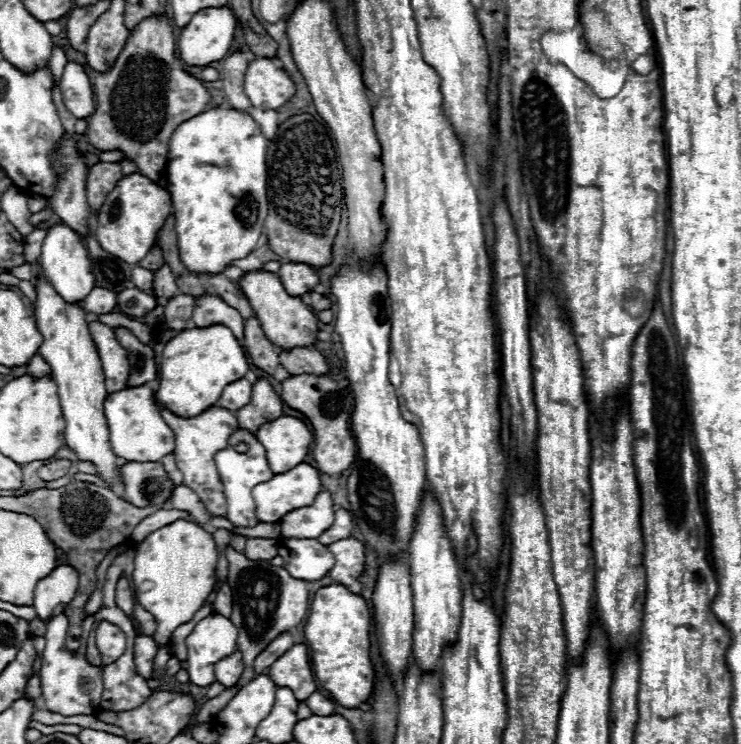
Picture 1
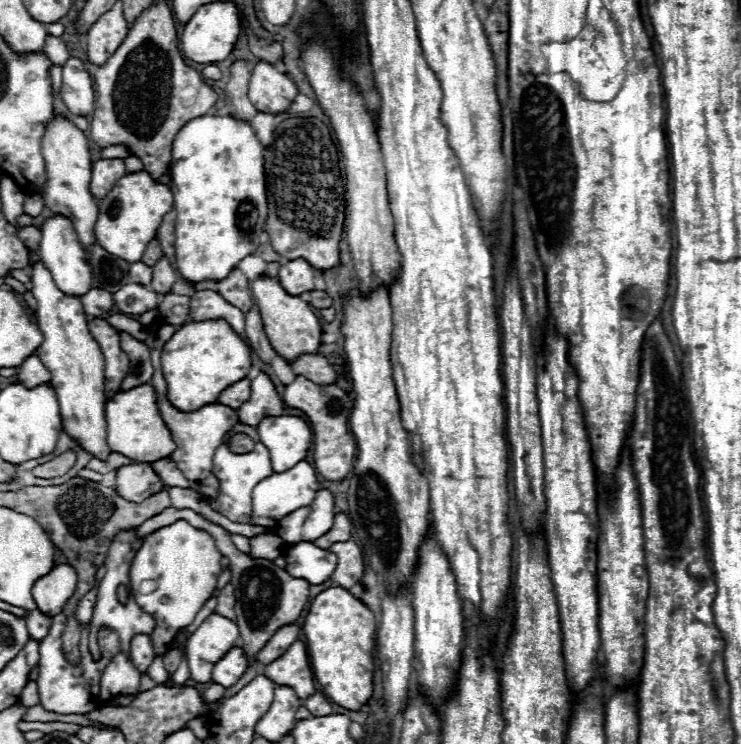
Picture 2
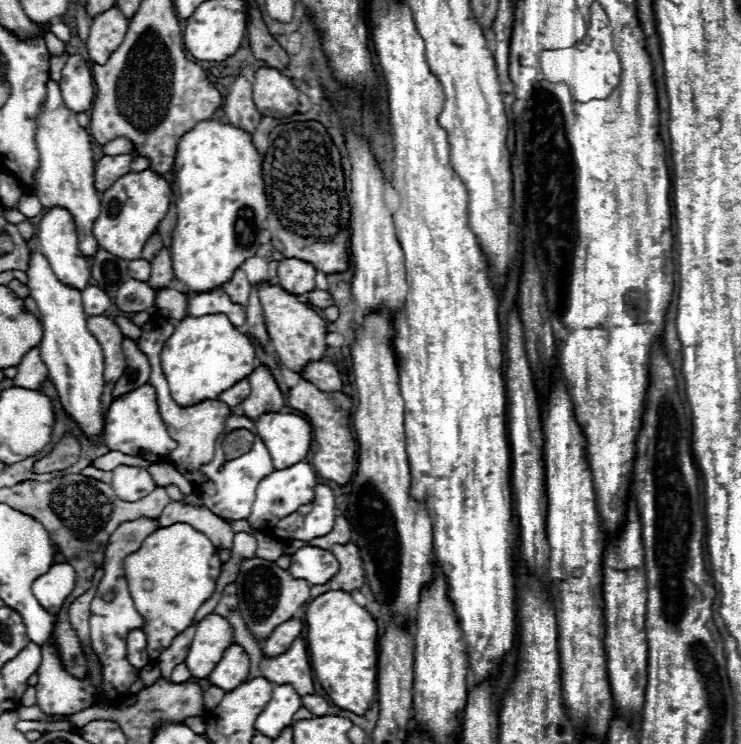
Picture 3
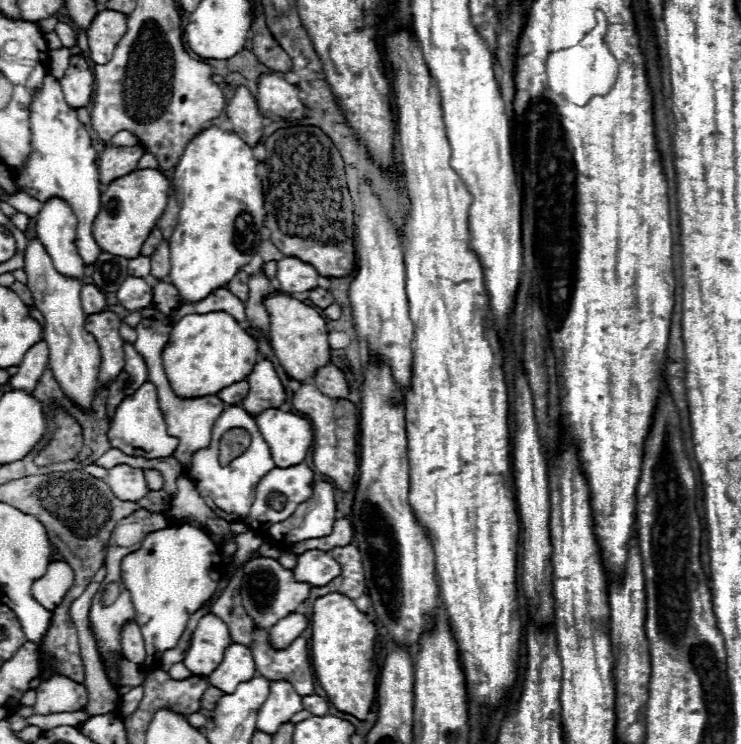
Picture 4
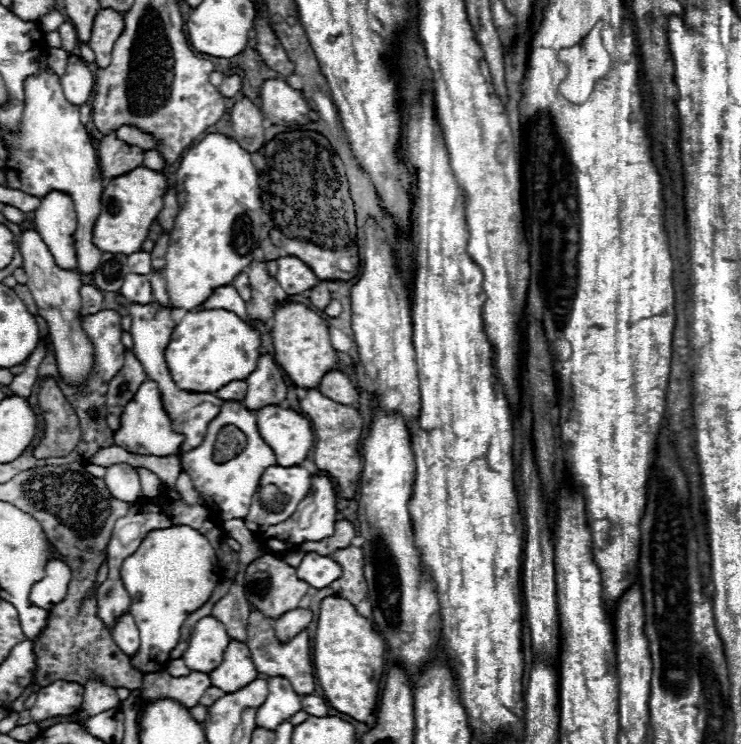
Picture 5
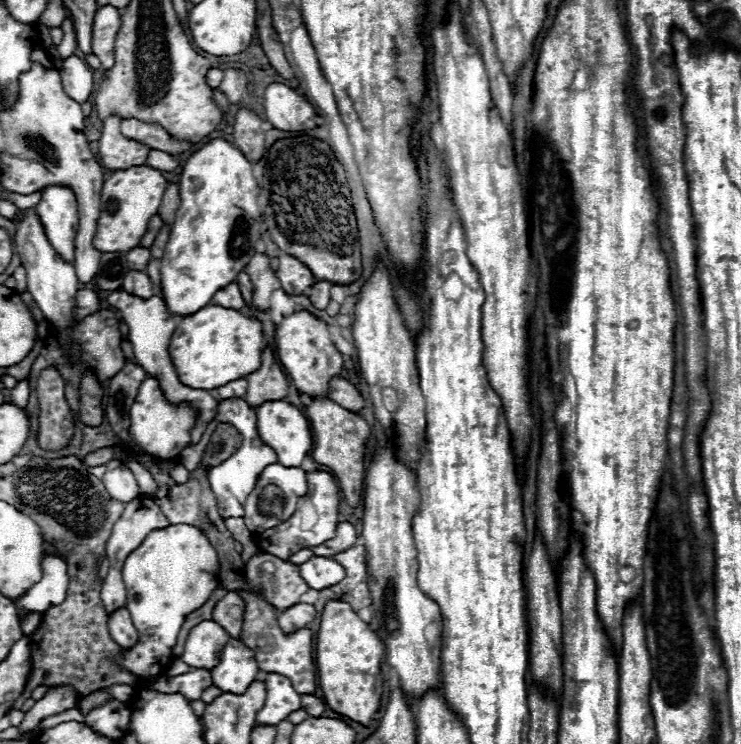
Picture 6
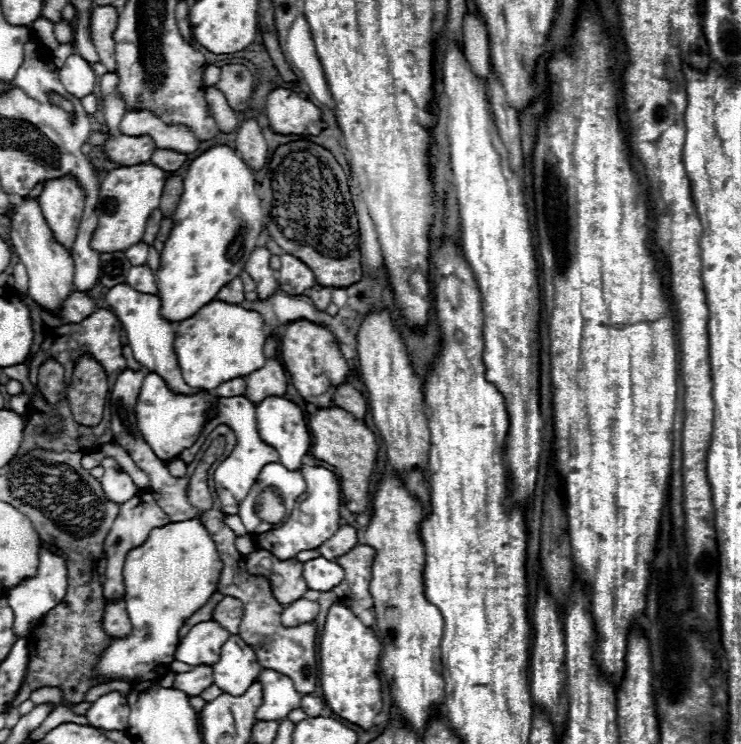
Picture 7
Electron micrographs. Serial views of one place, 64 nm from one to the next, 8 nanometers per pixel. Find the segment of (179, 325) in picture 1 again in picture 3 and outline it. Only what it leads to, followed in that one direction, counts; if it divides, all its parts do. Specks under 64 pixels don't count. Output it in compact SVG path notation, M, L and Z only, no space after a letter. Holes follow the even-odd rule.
M164 288L164 290L156 292L156 308L168 320L180 322L182 318L186 318L188 316L186 304L188 304L188 298L184 294L172 290L172 288Z

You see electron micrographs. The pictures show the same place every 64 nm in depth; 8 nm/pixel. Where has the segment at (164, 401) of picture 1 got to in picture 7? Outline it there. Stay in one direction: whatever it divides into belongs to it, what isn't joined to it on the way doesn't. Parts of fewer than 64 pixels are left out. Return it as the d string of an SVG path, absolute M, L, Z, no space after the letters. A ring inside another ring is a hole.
M212 300L202 306L192 318L178 324L174 336L174 354L178 354L178 366L188 386L212 390L218 382L230 378L242 378L264 366L264 320L258 312L244 310L236 304Z

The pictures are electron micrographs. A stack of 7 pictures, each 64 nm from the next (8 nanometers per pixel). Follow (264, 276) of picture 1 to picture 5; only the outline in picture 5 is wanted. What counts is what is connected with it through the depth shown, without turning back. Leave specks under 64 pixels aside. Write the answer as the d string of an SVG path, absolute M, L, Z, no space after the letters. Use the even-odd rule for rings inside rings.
M284 302L274 308L272 322L274 360L282 366L288 378L302 388L318 388L322 376L336 366L336 350L328 338L328 324L300 302Z

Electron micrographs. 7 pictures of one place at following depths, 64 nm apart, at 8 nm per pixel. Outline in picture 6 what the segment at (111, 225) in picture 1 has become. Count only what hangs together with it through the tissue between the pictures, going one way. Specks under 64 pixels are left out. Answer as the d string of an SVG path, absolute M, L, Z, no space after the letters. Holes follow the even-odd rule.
M132 166L128 170L118 170L110 174L104 180L102 194L100 194L102 206L100 206L96 236L92 240L94 248L100 252L102 250L122 250L122 252L134 250L142 242L148 230L150 218L158 214L166 186L168 182L162 176L162 172L150 166Z

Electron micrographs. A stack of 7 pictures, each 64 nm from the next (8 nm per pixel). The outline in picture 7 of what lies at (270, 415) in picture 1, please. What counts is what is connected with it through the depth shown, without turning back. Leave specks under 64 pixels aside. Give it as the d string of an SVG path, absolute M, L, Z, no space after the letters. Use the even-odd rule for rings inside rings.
M268 338L264 344L266 362L260 370L246 376L246 398L258 404L268 396L284 396L288 386L286 370L278 358L278 344L274 338Z

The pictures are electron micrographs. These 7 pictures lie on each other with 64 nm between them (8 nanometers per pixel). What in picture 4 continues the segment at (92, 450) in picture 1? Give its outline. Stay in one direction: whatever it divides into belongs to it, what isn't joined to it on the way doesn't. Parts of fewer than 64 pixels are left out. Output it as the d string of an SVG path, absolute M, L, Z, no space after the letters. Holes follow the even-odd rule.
M30 240L28 242L28 248L24 252L24 262L26 262L24 270L28 274L28 284L26 286L32 292L36 308L44 316L44 336L42 336L42 340L48 346L48 366L50 366L56 382L60 384L62 392L82 412L90 412L92 400L94 400L96 390L100 386L98 384L100 350L98 350L96 338L90 332L86 332L86 328L84 328L86 314L82 310L82 302L80 302L82 282L58 274L52 266L50 256L46 254L44 246L40 244L40 240Z

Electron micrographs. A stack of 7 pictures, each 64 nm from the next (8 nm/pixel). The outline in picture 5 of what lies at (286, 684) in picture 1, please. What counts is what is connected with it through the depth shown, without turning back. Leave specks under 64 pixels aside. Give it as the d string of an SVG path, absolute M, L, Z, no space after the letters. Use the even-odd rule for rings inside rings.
M250 612L250 620L248 620L248 640L246 646L252 652L252 660L254 666L260 674L266 674L268 678L272 676L282 676L288 678L292 688L298 694L312 694L314 692L314 666L310 660L310 642L308 642L308 634L300 632L298 636L294 636L290 642L282 644L278 642L278 638L274 636L274 622L264 618L258 612Z

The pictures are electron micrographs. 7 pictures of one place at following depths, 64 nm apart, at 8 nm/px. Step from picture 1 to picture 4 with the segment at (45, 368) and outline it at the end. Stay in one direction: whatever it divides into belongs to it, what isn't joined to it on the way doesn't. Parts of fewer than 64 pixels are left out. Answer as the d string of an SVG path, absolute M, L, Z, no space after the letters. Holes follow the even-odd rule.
M44 342L34 344L26 354L24 360L18 364L18 374L10 378L10 384L14 390L26 390L32 392L46 368L48 362L48 348Z

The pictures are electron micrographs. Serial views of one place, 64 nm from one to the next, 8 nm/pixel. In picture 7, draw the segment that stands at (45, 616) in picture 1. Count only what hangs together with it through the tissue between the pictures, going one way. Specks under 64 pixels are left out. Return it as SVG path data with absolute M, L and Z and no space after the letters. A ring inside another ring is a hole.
M40 548L40 564L38 564L38 574L34 578L24 580L18 584L10 594L8 602L14 610L14 632L18 636L28 636L30 628L36 626L56 604L62 602L66 596L66 586L68 586L68 574L66 574L66 562L64 558Z

